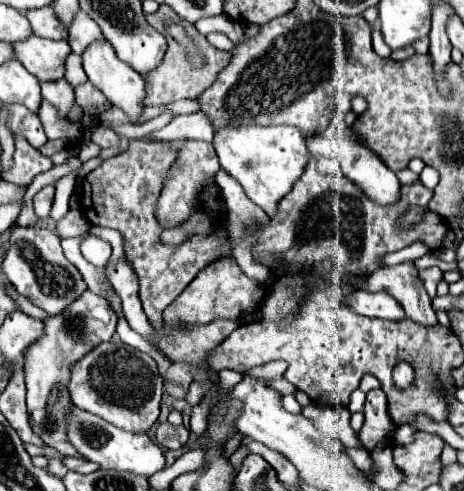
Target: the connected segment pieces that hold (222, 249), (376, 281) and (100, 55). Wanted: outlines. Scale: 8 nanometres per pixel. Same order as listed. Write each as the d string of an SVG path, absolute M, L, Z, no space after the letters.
M129 140L127 152L105 160L99 168L95 168L87 178L81 182L81 196L79 196L79 206L81 212L85 214L87 222L93 226L105 226L105 228L115 228L121 232L125 238L125 252L127 252L127 262L135 270L139 278L139 298L143 302L143 310L149 318L149 322L155 328L163 326L161 312L165 306L169 306L185 288L187 284L197 276L199 270L203 270L207 264L219 260L219 258L229 258L233 256L233 244L229 238L213 236L213 234L197 234L185 240L179 246L165 244L161 242L161 232L165 230L159 220L157 220L157 198L165 186L165 180L171 174L171 168L175 160L179 158L179 152L187 140L173 140L173 142L143 142L143 140Z
M413 262L385 266L367 278L369 292L385 292L393 296L405 310L407 318L421 326L437 326L431 298L427 296L419 272Z
M105 38L91 42L89 48L83 52L83 68L85 68L85 74L91 80L91 84L95 88L99 88L113 106L123 108L129 116L141 114L141 110L143 110L143 104L141 104L141 100L143 100L143 78L129 64L125 64L123 60L117 60L113 46Z

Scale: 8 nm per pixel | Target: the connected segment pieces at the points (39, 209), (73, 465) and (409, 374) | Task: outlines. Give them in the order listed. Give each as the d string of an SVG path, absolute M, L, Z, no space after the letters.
M45 186L43 190L39 190L33 198L33 204L35 204L35 214L39 218L47 218L49 216L49 210L51 210L51 204L53 204L53 186Z
M65 458L63 464L73 470L73 472L81 472L81 474L89 474L93 470L99 470L99 464L95 462L89 462L89 460L83 460L83 458Z
M397 364L397 368L393 370L393 382L397 384L397 388L409 386L409 382L413 382L413 368L409 364Z

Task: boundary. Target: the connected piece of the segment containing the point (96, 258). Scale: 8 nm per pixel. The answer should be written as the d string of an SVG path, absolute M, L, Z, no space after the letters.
M87 234L83 240L81 240L81 252L83 256L95 264L95 266L105 266L109 256L111 256L111 244L105 242L103 238L99 236L93 236L93 234Z

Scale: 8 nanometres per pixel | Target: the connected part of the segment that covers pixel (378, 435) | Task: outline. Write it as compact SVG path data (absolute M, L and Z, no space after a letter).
M371 390L365 402L365 422L359 430L359 440L367 452L371 452L379 442L391 438L395 424L389 420L387 396L383 390Z

